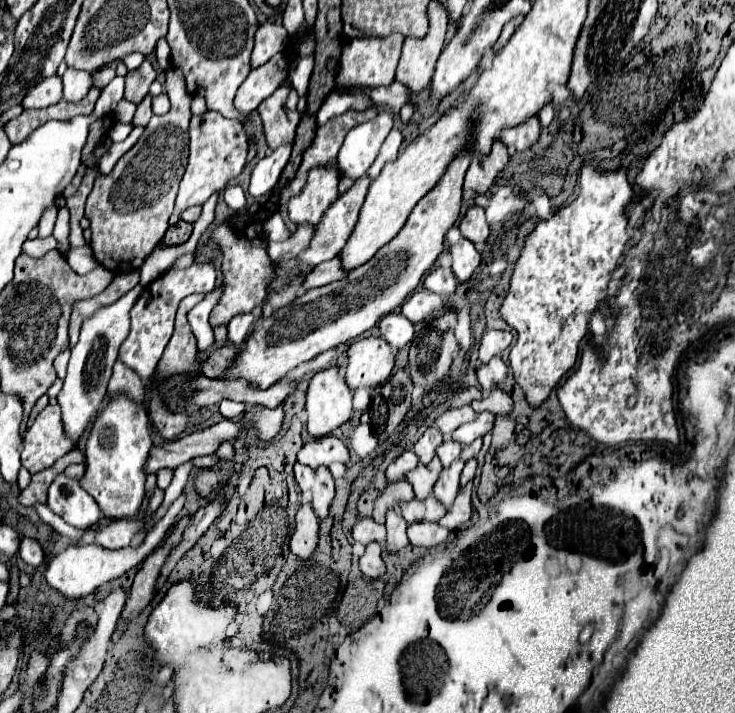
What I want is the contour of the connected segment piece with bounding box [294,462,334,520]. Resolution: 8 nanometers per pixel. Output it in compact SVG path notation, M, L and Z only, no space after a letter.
M300 462L294 464L294 476L300 490L308 490L312 494L312 508L316 516L322 520L328 516L330 502L334 500L334 478L328 468L306 468Z

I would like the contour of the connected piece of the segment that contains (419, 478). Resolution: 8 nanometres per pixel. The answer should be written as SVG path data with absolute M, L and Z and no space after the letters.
M434 458L430 464L418 464L414 470L406 474L406 480L414 486L414 494L418 500L424 500L434 490L434 480L438 478L438 472L442 470L442 464L438 458Z

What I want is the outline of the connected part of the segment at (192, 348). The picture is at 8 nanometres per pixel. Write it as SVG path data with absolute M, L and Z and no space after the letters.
M190 294L180 302L180 318L176 318L176 330L172 340L168 342L158 368L156 378L160 376L174 376L174 374L192 374L198 370L196 360L196 338L188 326L186 312L196 306L204 296L202 294Z

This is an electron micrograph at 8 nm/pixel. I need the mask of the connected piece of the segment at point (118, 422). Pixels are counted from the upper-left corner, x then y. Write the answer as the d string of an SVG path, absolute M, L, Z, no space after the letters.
M118 394L110 398L106 408L98 412L94 418L94 424L90 428L90 436L86 440L86 472L80 478L82 488L98 502L102 514L106 518L132 518L136 516L142 500L144 500L144 464L148 458L148 452L152 448L150 428L148 428L148 414L142 404L130 400L126 394Z

